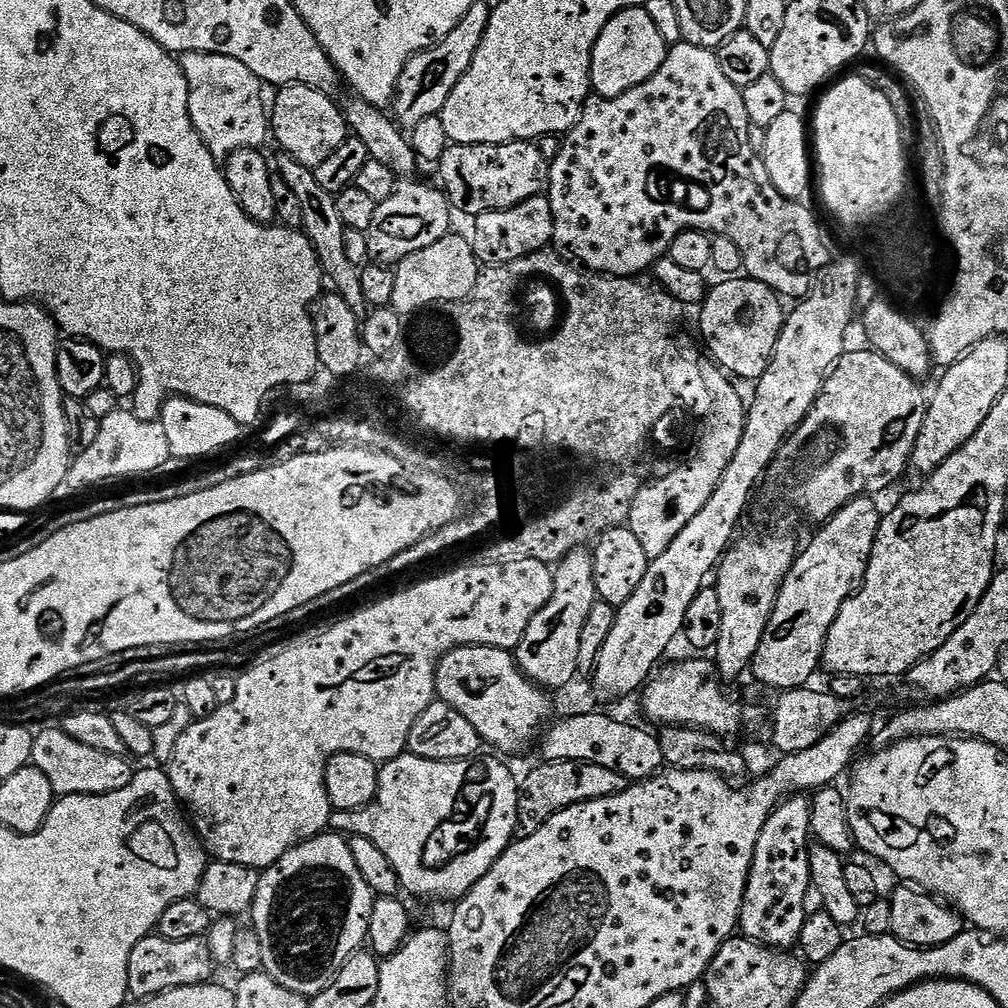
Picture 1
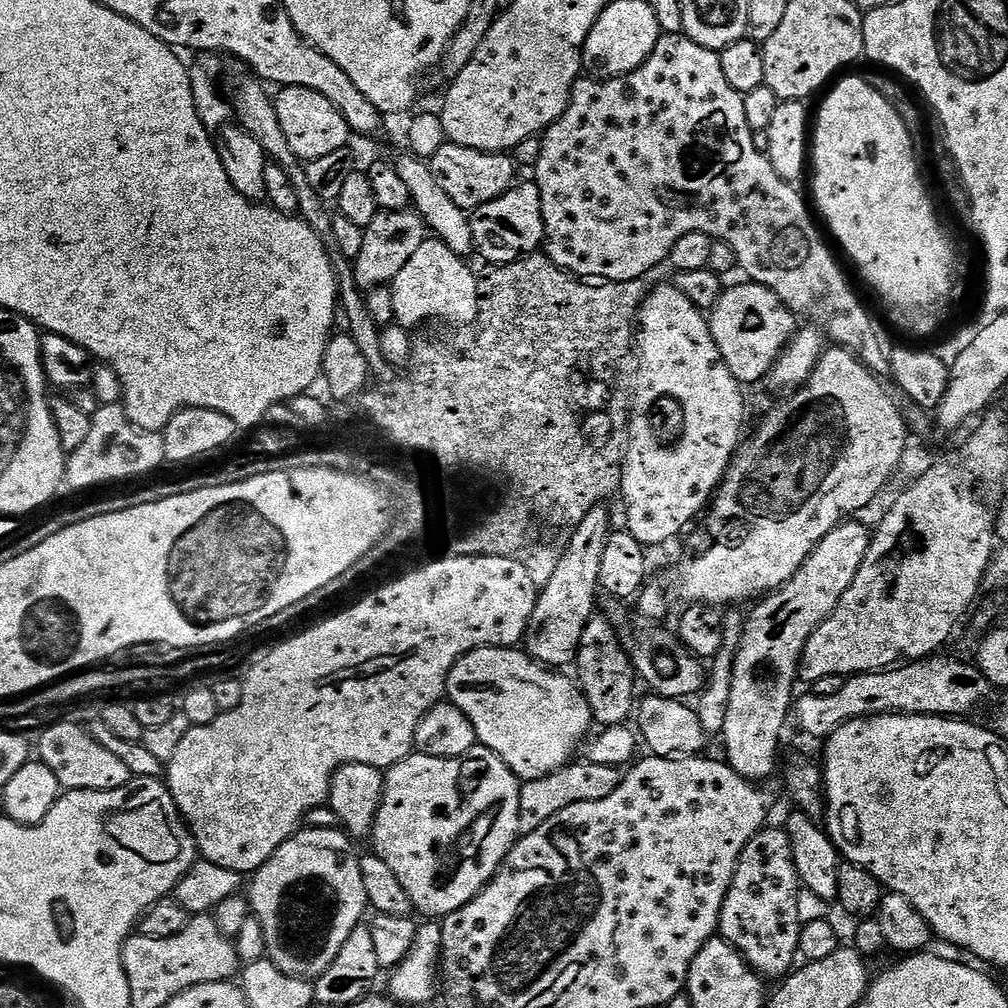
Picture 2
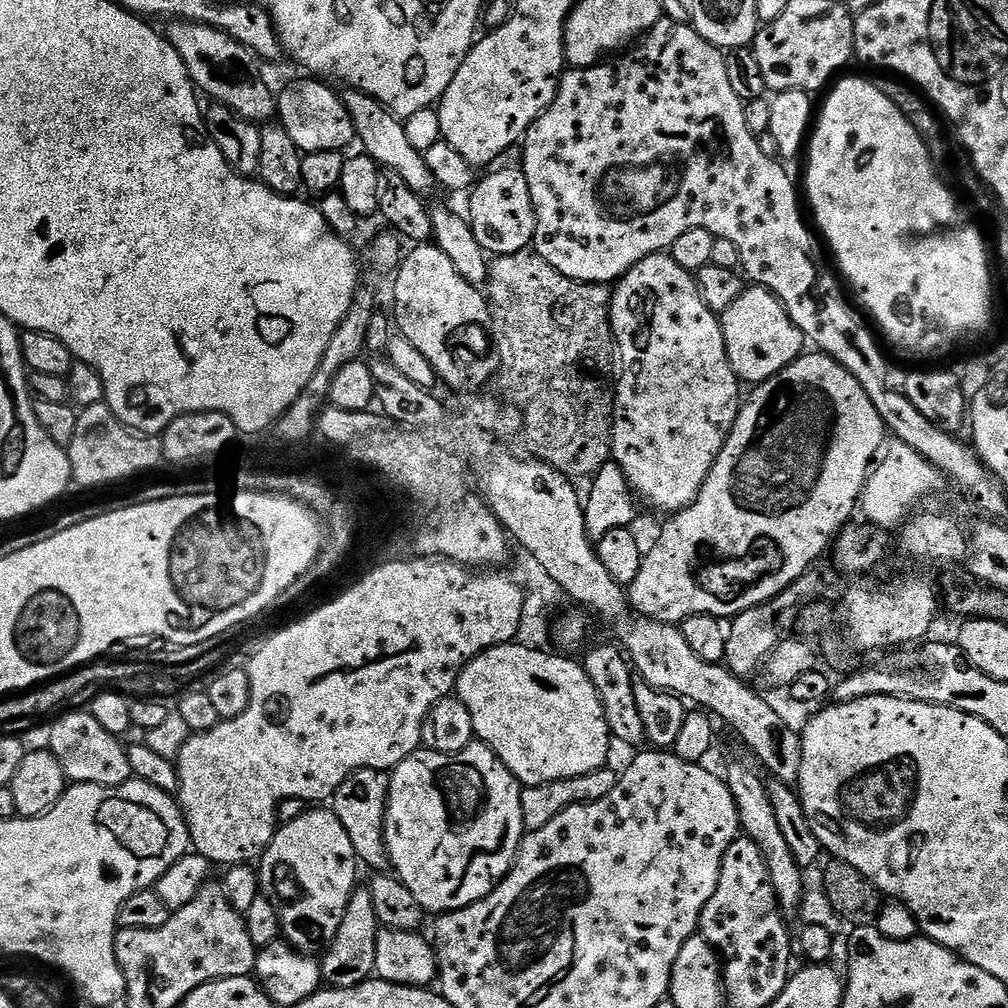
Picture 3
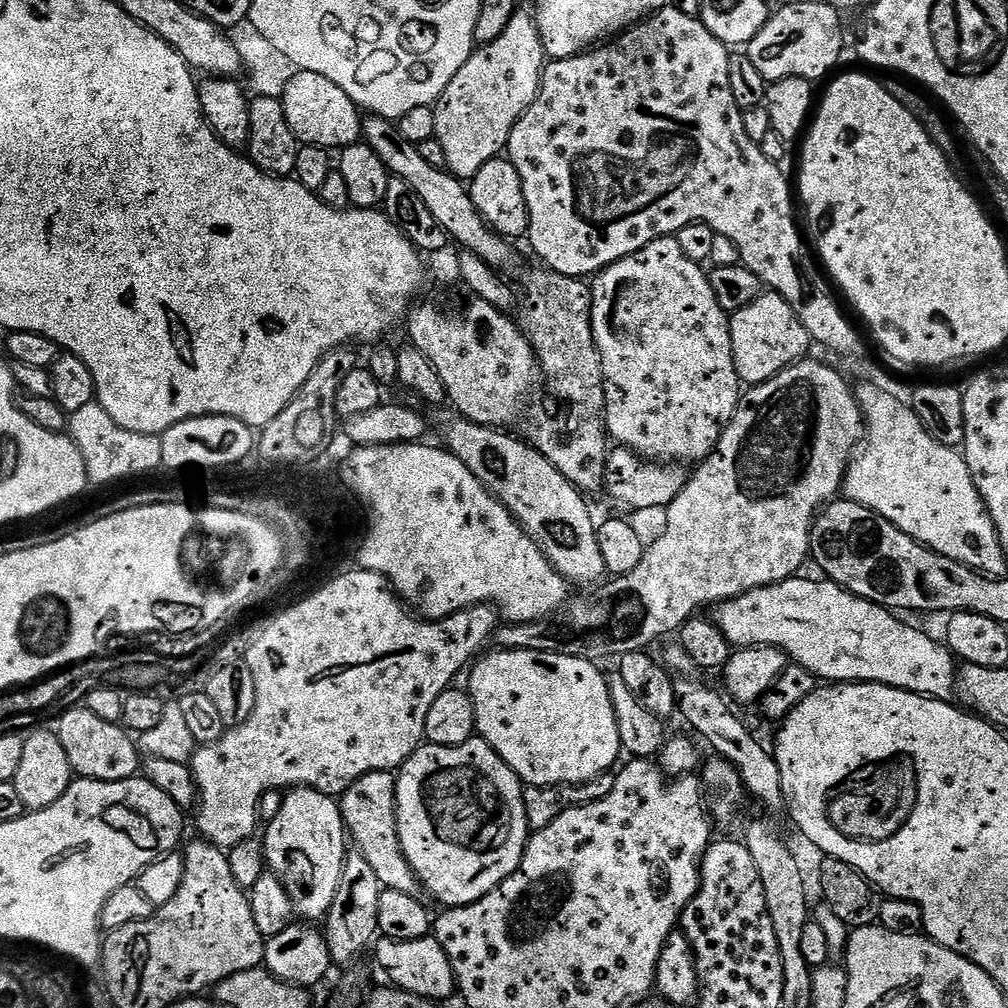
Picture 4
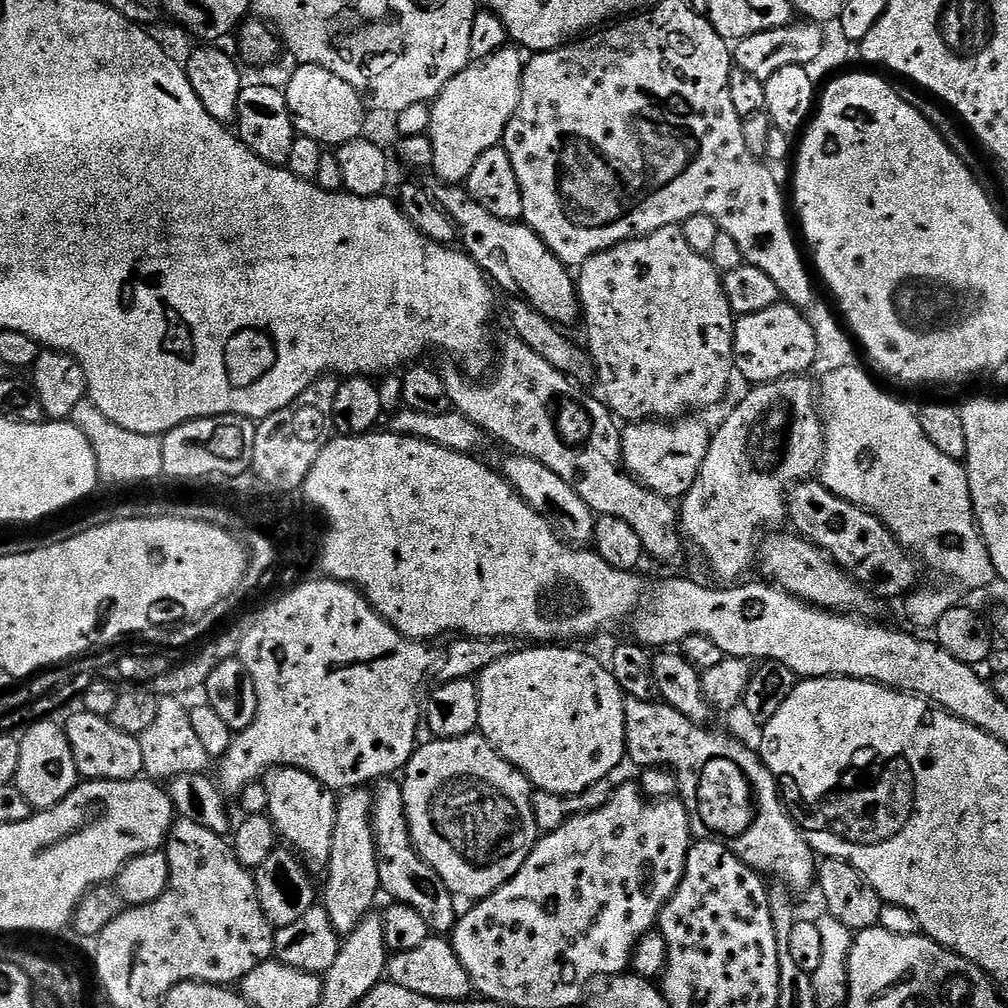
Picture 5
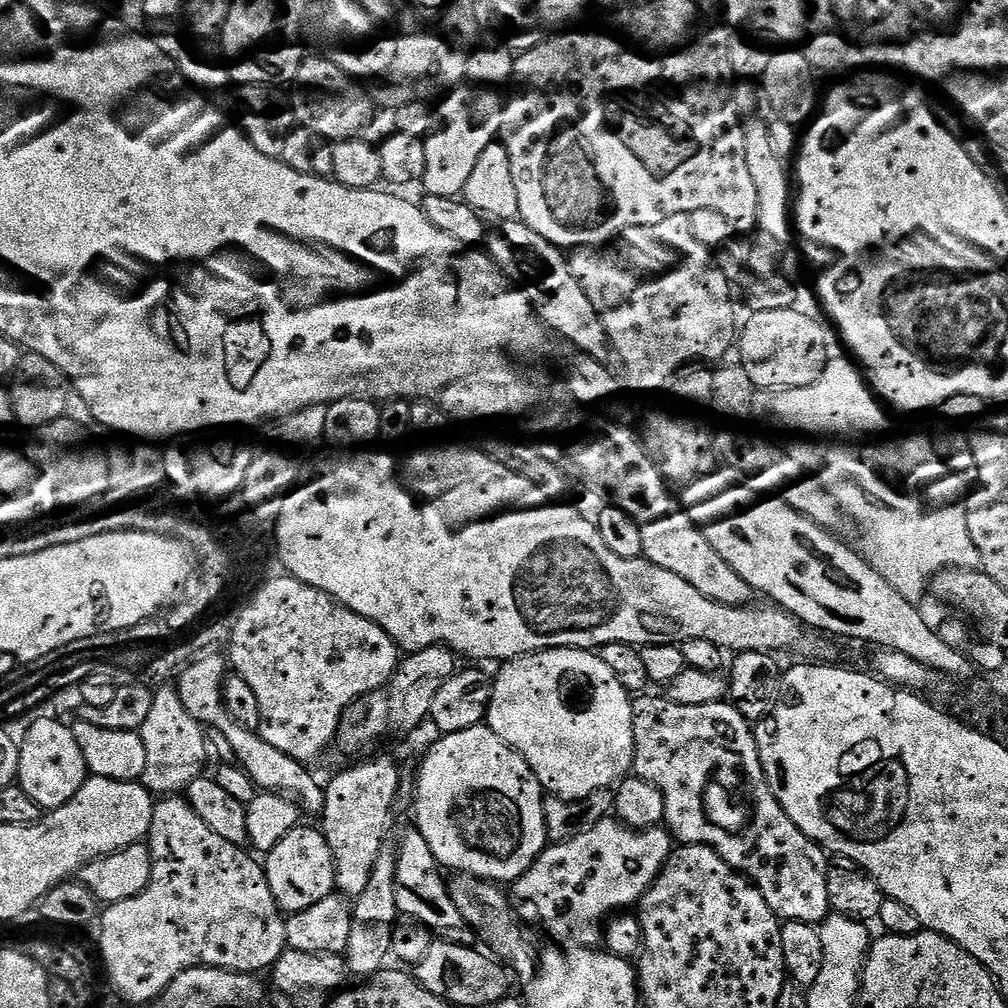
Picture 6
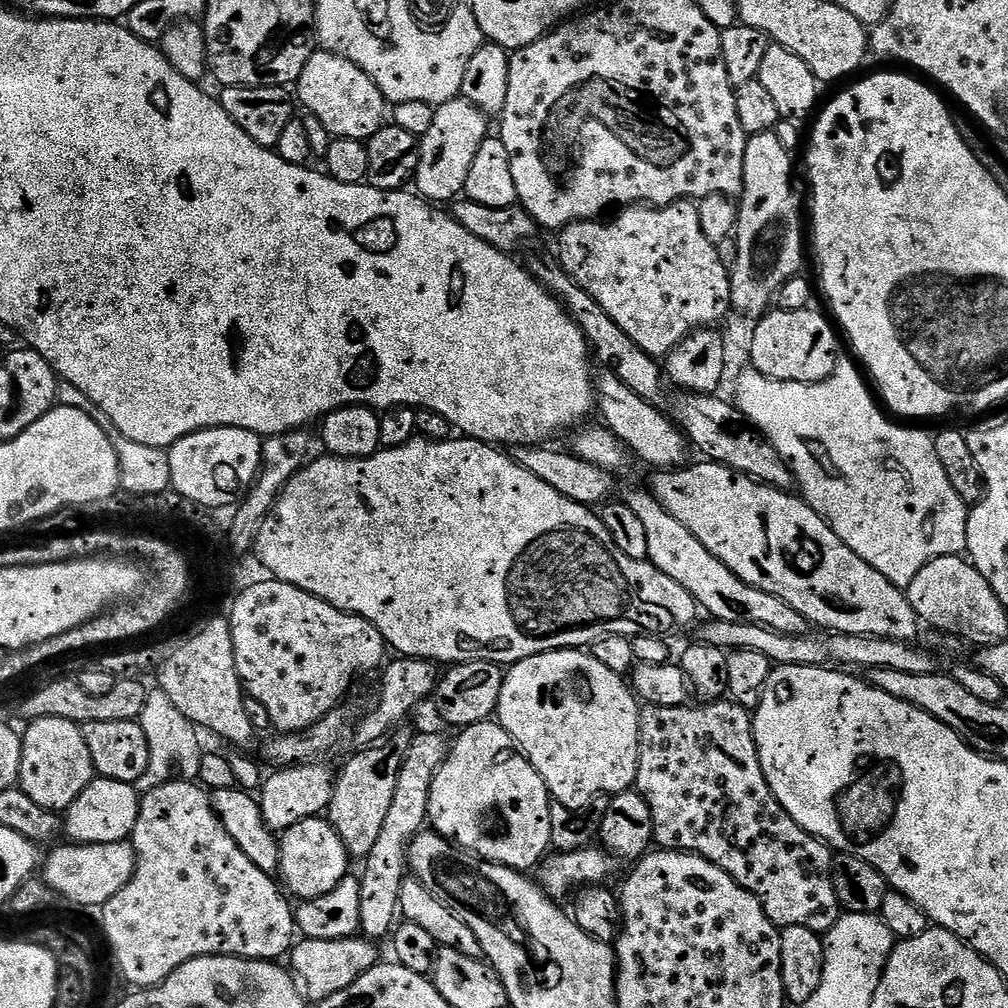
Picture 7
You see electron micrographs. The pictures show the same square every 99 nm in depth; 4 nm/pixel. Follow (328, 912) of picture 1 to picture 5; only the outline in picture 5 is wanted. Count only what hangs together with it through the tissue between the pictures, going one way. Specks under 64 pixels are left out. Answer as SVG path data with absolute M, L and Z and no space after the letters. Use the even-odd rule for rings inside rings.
M270 768L264 773L262 783L269 798L266 815L273 826L276 827L279 839L287 847L299 853L313 869L327 869L330 850L334 846L334 822L336 821L336 805L338 803L337 793L333 789L326 787L322 782L318 782L318 778L314 778L309 772L303 772L297 768Z

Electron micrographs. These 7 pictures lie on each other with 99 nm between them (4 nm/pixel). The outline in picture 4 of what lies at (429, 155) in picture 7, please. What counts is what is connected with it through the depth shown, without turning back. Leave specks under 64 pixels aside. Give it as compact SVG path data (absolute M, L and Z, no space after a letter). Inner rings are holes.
M517 10L514 18L510 18L506 30L494 38L494 42L479 45L473 51L472 57L450 78L450 86L436 101L434 111L436 114L435 139L442 146L442 154L446 156L444 168L459 180L471 182L486 166L486 162L497 159L507 149L510 130L522 118L522 114L534 102L540 89L540 73L544 70L546 57L544 43L536 25L535 15L531 11Z

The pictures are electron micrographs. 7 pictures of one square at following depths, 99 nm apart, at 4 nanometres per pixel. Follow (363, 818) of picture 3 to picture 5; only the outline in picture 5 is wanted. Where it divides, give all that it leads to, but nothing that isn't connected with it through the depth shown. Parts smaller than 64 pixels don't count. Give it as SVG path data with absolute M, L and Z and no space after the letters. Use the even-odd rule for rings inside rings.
M385 778L374 788L374 827L376 829L376 853L378 854L378 878L383 895L397 904L414 906L429 930L436 934L448 934L456 927L458 911L457 897L438 878L438 870L430 866L418 854L412 841L410 826L406 818L406 802L403 787L395 779Z

